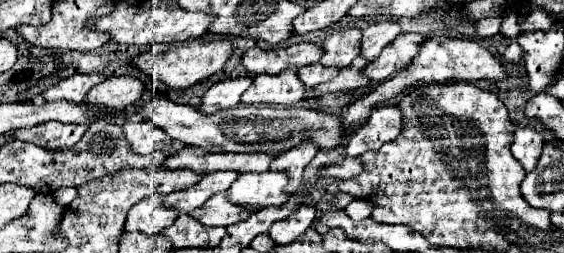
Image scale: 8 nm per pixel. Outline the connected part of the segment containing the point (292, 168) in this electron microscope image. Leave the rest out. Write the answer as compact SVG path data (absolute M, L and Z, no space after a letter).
M306 141L306 143L300 143L298 147L292 147L290 151L280 153L278 157L274 157L274 161L270 163L270 169L286 171L290 177L290 183L286 185L286 193L296 193L302 187L304 167L310 163L310 159L314 159L316 153L318 153L318 147L314 147L314 143L310 143L310 141Z

